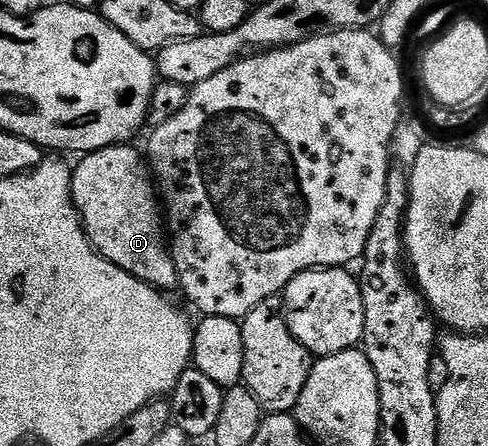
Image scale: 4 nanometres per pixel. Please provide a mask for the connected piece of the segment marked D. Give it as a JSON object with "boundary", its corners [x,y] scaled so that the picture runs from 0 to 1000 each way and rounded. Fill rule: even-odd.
{"boundary":[[[266,323],[223,327],[162,352],[160,372],[156,363],[148,381],[143,433],[152,439],[152,462],[168,489],[168,509],[176,513],[176,527],[201,567],[211,570],[230,592],[254,601],[254,610],[279,619],[289,632],[334,655],[348,655],[348,648],[365,641],[365,612],[348,572],[344,516],[328,469],[328,444],[293,348],[285,339],[283,348],[270,330]]]}

